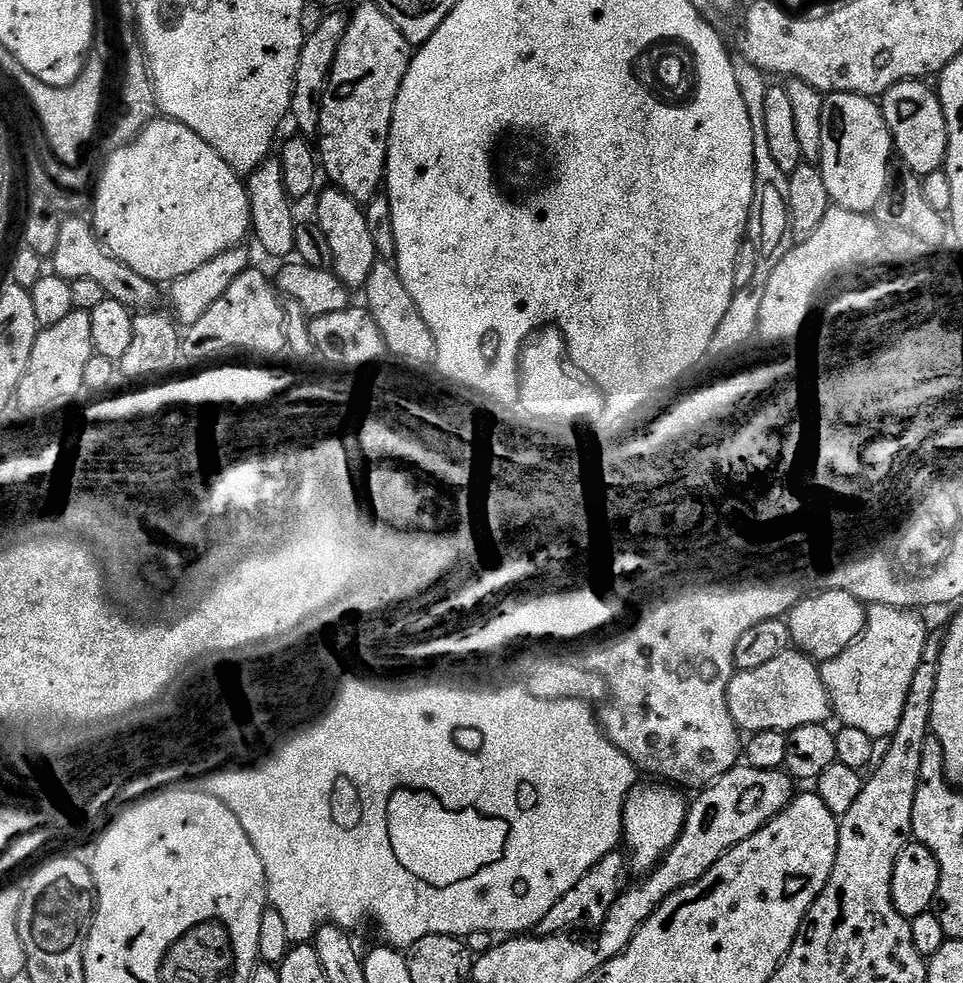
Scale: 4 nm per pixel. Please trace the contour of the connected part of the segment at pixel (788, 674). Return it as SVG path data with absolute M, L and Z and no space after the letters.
M799 650L778 654L759 670L736 672L728 683L728 713L736 727L748 734L766 730L787 734L798 726L825 723L831 712L817 661Z

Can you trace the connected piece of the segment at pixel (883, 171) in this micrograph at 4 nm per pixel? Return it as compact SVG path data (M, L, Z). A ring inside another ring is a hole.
M833 92L824 96L824 105L822 106L822 154L818 165L822 178L826 182L826 190L830 190L830 198L833 205L838 208L845 208L851 212L862 212L865 214L875 213L878 206L878 198L882 198L882 190L886 190L886 178L888 169L894 160L894 149L892 147L892 135L886 126L883 107L873 97L860 96L856 92Z

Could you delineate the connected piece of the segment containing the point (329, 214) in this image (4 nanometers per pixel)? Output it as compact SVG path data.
M332 186L329 189L329 192L319 193L321 196L316 204L314 220L320 225L322 234L326 234L326 243L330 245L331 271L336 273L336 277L349 290L360 290L370 278L370 270L378 262L373 238L371 238L370 229L366 226L366 214L361 205L339 188Z

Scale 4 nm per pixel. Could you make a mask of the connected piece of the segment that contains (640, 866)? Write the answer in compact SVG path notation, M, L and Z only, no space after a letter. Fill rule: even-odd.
M637 782L624 800L623 843L628 844L630 868L647 874L660 863L660 859L673 848L684 829L688 817L689 801L679 787L664 782Z

